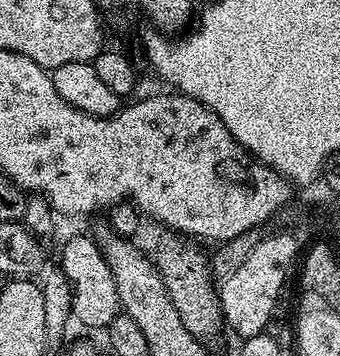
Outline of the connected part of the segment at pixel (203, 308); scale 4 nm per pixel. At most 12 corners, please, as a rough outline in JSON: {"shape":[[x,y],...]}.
{"shape":[[183,237],[154,253],[182,324],[222,330],[209,255]]}

